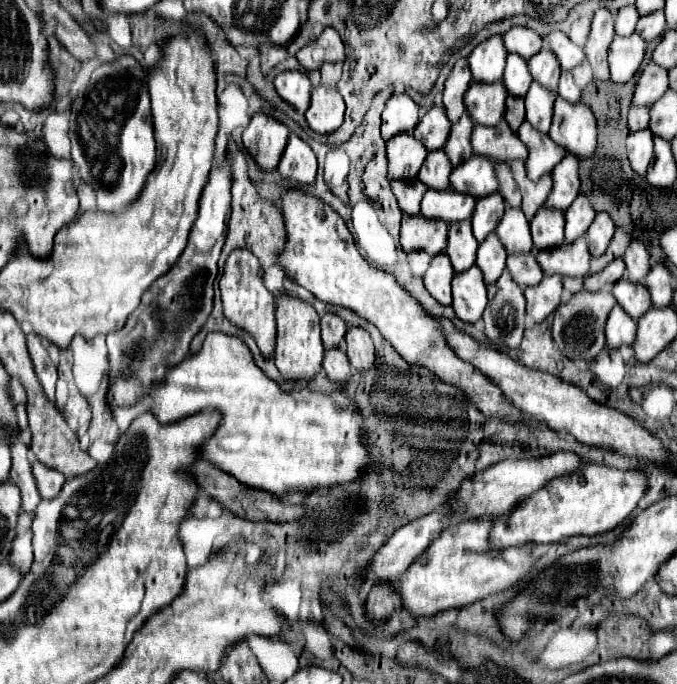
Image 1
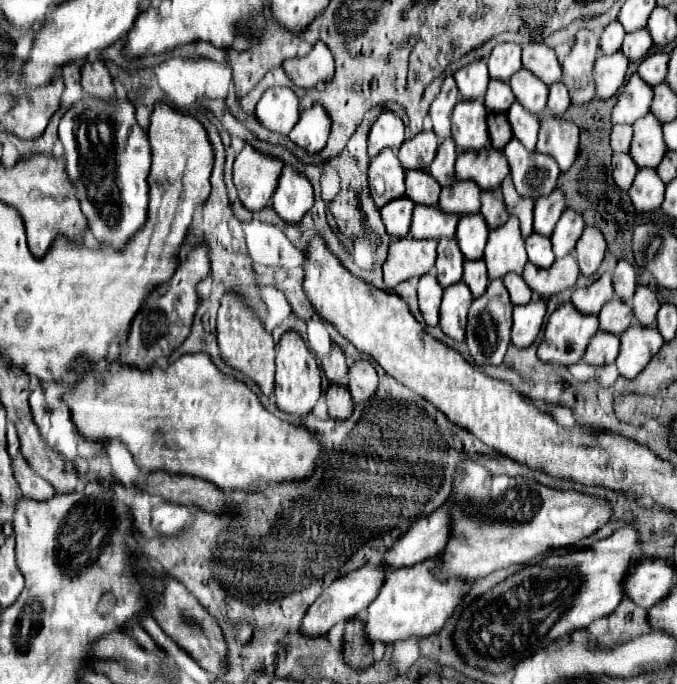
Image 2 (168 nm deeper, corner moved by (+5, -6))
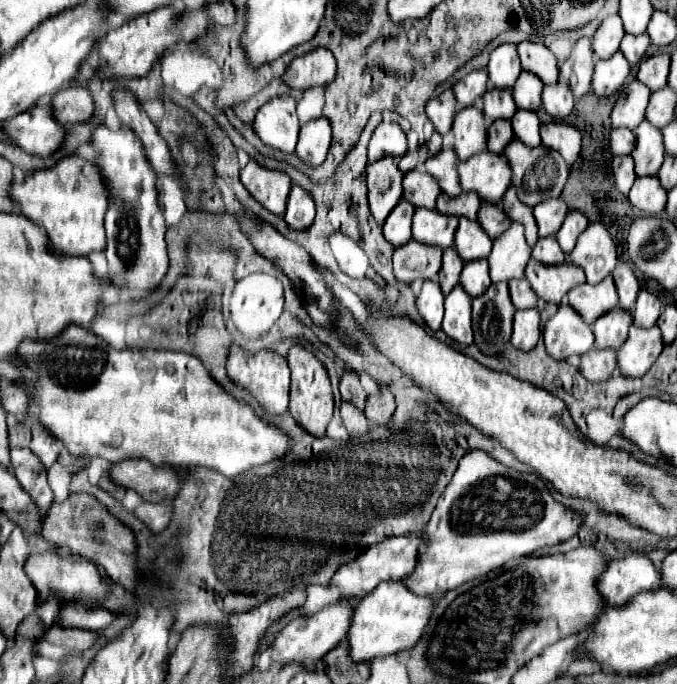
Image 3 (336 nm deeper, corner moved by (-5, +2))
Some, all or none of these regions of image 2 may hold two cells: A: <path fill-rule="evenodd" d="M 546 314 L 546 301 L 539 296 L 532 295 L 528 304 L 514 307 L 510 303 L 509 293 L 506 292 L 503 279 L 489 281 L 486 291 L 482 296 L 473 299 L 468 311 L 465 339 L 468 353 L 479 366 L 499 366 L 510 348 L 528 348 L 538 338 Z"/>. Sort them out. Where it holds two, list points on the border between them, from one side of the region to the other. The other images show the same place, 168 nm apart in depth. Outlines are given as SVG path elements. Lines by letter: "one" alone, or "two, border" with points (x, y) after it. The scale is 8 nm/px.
A: two, border (513, 306), (509, 337), (511, 344)

